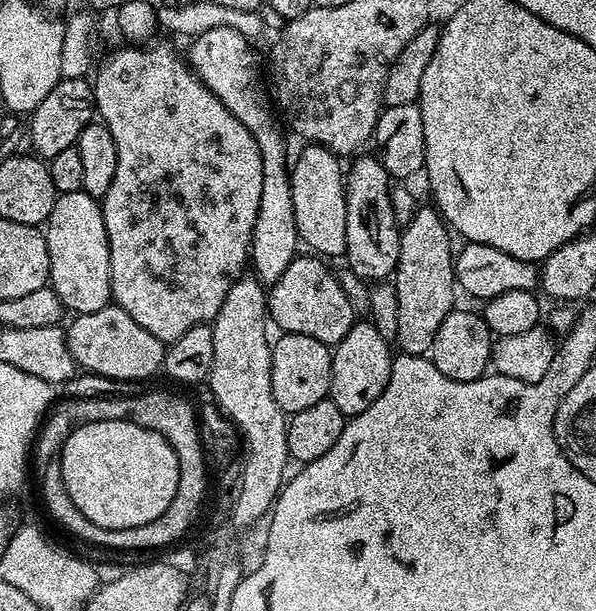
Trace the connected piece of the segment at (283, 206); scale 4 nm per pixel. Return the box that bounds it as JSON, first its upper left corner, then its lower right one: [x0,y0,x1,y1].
[188,27,300,285]

